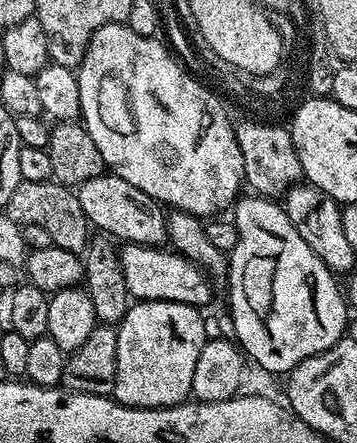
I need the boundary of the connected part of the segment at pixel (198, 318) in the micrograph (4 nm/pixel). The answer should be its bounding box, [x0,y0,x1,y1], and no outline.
[113,300,208,408]

